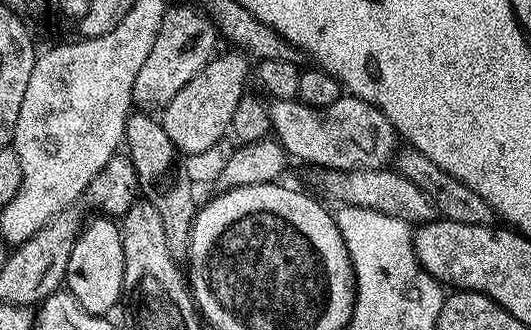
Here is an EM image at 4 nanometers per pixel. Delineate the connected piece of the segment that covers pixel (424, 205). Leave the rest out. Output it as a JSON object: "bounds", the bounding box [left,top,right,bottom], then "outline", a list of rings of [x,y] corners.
{"bounds":[316,169,438,225],"outline":[[[377,169],[375,171],[329,171],[321,170],[316,179],[320,186],[319,194],[325,200],[333,199],[336,205],[345,207],[365,207],[378,213],[386,213],[386,217],[398,217],[398,221],[406,221],[413,225],[430,223],[437,218],[438,212],[433,196],[427,195],[414,181],[402,177],[394,169]]]}

